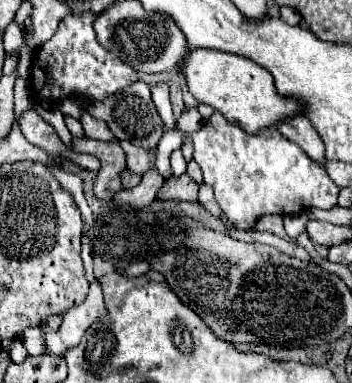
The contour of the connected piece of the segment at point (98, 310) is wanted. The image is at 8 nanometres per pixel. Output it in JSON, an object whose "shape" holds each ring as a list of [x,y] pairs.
{"shape":[[[94,279],[90,283],[90,293],[88,293],[86,301],[80,307],[66,311],[60,331],[58,333],[44,333],[48,353],[64,355],[68,349],[72,349],[72,345],[76,345],[80,341],[80,337],[84,335],[84,331],[92,323],[106,319],[106,315],[108,313],[106,313],[106,305],[104,305],[102,287],[100,287],[98,279]]]}

